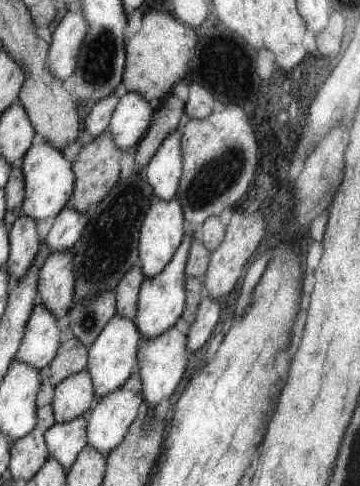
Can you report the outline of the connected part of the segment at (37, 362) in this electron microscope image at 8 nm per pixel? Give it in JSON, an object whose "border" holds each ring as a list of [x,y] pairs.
{"border":[[[39,300],[35,311],[31,312],[30,320],[27,320],[17,360],[41,371],[58,357],[65,336],[60,320]]]}

